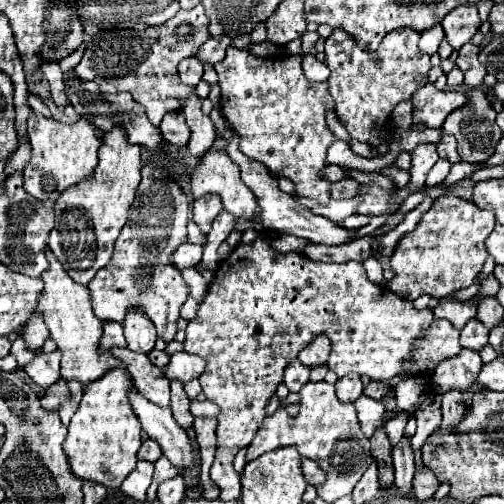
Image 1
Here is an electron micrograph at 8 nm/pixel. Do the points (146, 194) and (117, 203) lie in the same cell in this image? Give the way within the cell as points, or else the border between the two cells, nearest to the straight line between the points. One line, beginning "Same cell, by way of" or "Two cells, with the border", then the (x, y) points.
Two cells, with the border (111, 258), (115, 242), (123, 226), (127, 223), (131, 206), (135, 201), (135, 192), (141, 181), (140, 171), (142, 166)

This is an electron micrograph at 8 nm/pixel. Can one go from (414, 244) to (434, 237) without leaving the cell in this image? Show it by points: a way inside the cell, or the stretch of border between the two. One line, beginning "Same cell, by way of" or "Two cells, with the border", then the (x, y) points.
Same cell, by way of (424, 244)

